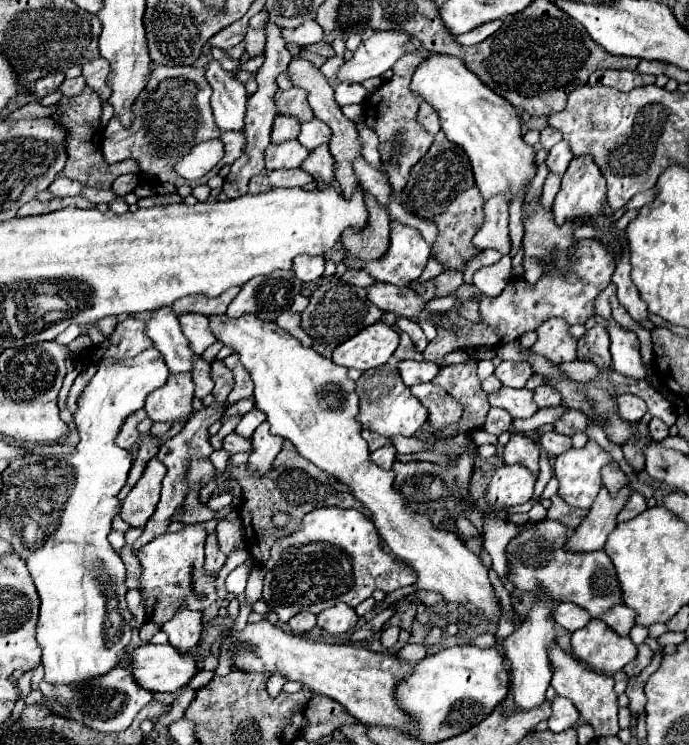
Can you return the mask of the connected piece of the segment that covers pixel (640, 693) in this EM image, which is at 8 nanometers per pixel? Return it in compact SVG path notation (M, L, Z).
M659 646L659 652L655 654L653 662L651 662L637 678L629 678L629 682L627 682L625 694L627 694L629 700L631 700L629 710L633 710L635 714L641 714L643 708L645 708L645 682L647 682L647 678L649 678L651 674L655 674L655 670L659 670L661 660L663 660L663 648Z

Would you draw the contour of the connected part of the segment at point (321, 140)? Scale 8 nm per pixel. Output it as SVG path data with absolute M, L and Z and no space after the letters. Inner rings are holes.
M311 118L307 122L301 124L301 132L299 132L299 142L307 148L313 150L321 144L327 144L331 140L331 130L327 128L327 124L323 124L317 118Z

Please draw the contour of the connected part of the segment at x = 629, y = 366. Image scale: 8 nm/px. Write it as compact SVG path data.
M594 315L596 322L603 324L611 336L611 354L613 354L613 370L631 376L631 378L645 378L645 364L641 362L639 354L639 340L635 332L625 330L615 320L605 320Z

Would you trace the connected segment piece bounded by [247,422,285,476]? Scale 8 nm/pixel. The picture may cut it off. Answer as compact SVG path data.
M263 422L255 432L253 432L253 438L251 438L251 444L253 444L253 450L249 454L249 462L247 462L247 468L257 474L257 476L263 476L267 472L271 472L273 468L273 460L277 458L277 454L281 452L283 448L283 438L275 436L269 432L269 426L267 422Z

